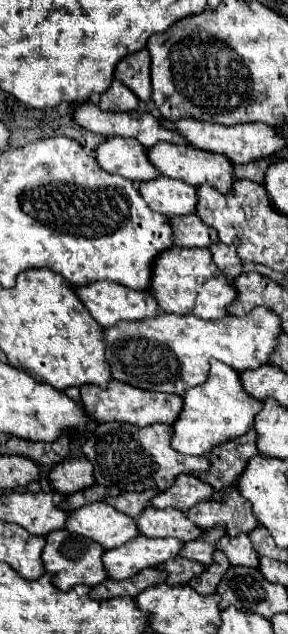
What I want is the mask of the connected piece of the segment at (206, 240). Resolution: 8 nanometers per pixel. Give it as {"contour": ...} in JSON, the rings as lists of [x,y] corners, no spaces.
{"contour":[[[195,213],[171,221],[175,225],[175,245],[179,247],[209,247],[219,241],[215,229],[209,229]]]}

